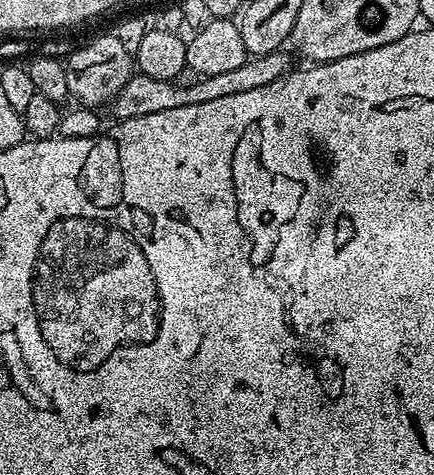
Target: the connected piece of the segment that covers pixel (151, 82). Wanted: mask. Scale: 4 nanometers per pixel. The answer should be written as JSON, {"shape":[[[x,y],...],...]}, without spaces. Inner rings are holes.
{"shape":[[[280,51],[272,52],[266,56],[254,56],[246,60],[243,66],[238,66],[236,70],[202,76],[195,86],[190,87],[179,86],[175,80],[134,74],[113,96],[111,101],[112,119],[119,121],[143,118],[143,114],[159,114],[159,110],[179,110],[179,106],[199,106],[199,102],[211,102],[215,98],[228,98],[230,94],[247,94],[247,90],[256,90],[258,86],[267,86],[271,82],[281,79],[290,71],[291,65],[285,55],[284,51]]]}

